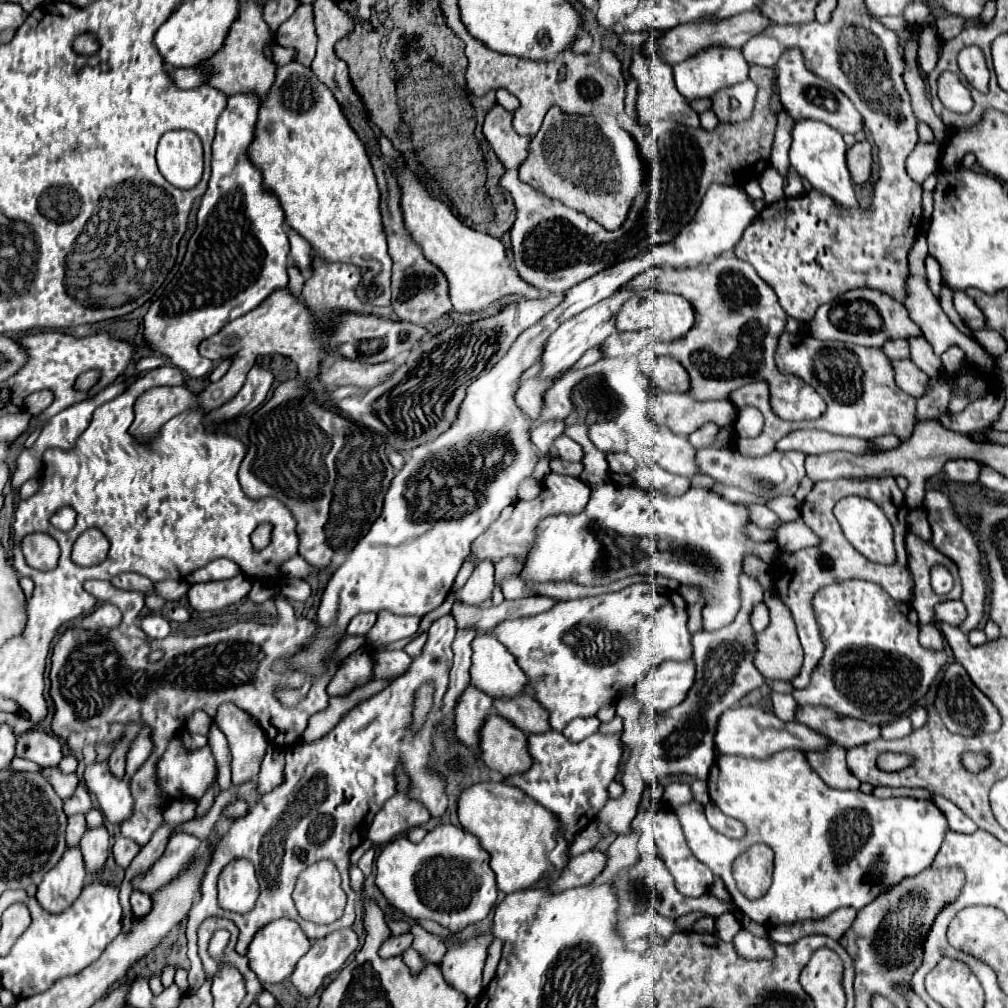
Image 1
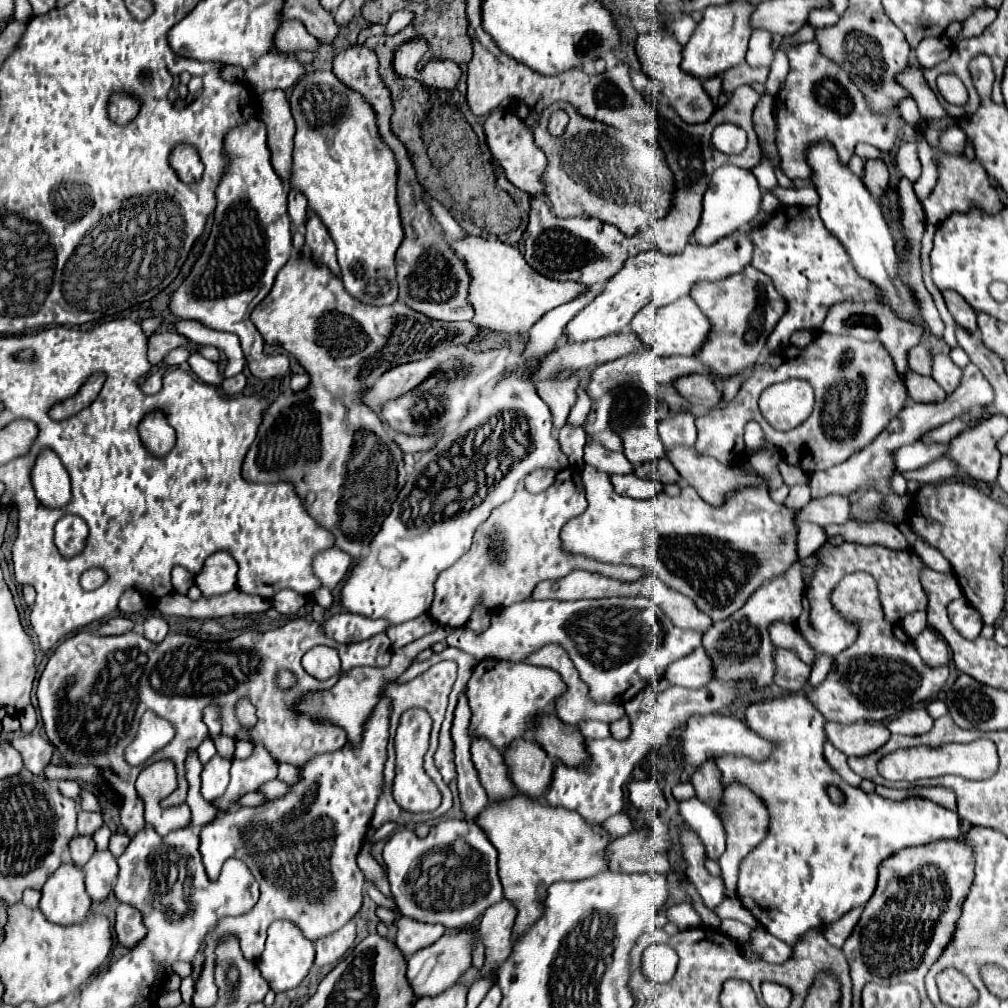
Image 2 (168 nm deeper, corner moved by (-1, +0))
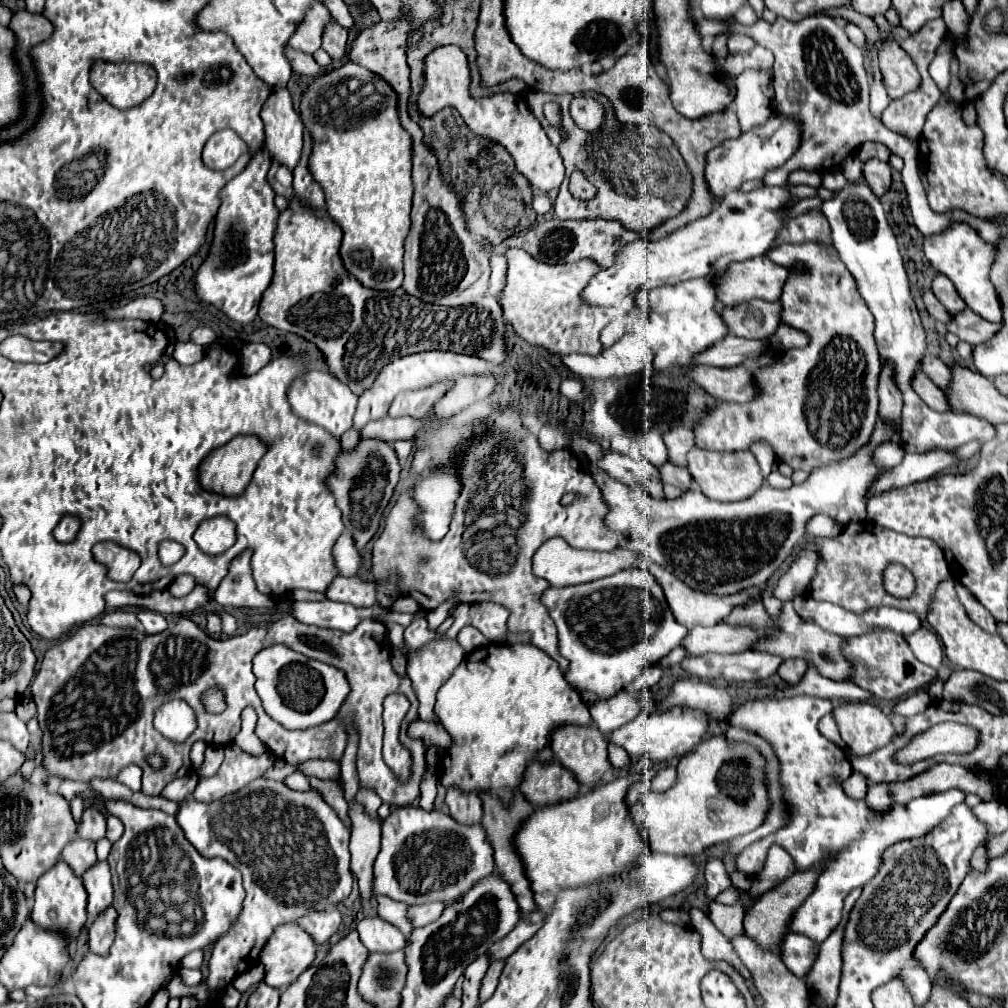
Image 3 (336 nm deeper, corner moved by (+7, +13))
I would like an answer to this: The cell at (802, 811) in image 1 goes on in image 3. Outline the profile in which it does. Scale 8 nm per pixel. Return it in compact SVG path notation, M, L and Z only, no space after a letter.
M793 696L793 698L785 698L785 700L753 700L753 704L743 704L741 708L737 708L737 712L729 720L735 726L749 728L749 730L757 732L759 736L763 736L765 740L769 740L773 744L775 754L781 760L781 784L783 784L783 792L785 792L785 798L787 798L789 810L791 810L789 824L785 828L777 830L773 836L761 838L757 842L745 846L739 852L737 870L749 872L749 874L761 872L763 864L765 864L765 858L767 858L767 850L769 850L771 844L779 844L781 848L785 848L795 858L797 870L811 868L813 864L827 860L831 852L837 852L837 858L829 860L827 866L825 866L825 872L821 872L813 894L805 900L805 904L797 910L797 914L791 920L791 932L801 932L801 934L809 936L811 940L815 940L817 944L827 940L827 936L841 922L843 900L847 898L847 894L853 888L863 888L879 872L881 854L889 846L893 846L893 844L897 844L901 840L911 840L911 838L925 836L937 824L941 824L941 820L945 820L945 816L949 816L953 806L957 806L957 804L961 804L965 800L965 792L949 790L949 792L941 792L941 794L933 794L933 796L923 796L923 798L911 800L907 806L893 806L893 810L887 812L885 816L869 816L869 810L865 808L865 802L845 796L845 792L841 788L841 782L849 776L849 768L843 768L845 752L841 748L837 748L837 744L827 740L817 730L817 722L821 720L821 716L825 712L831 712L831 710L833 710L833 702L831 700L813 698L813 696Z

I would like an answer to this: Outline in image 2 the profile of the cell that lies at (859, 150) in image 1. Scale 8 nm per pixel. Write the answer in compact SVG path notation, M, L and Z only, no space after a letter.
M865 159L861 179L873 197L881 197L881 193L887 189L889 183L889 169L883 163L883 159Z

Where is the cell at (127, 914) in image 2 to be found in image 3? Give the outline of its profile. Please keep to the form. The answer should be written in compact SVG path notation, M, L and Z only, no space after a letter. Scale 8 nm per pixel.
M111 906L109 912L103 912L101 916L97 916L97 920L89 922L89 950L93 954L99 956L109 954L109 948L115 940L115 918L117 912Z

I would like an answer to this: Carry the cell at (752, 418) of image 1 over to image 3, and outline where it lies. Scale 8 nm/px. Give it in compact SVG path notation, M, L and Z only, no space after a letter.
M753 444L751 452L755 454L759 466L761 466L761 474L763 478L767 480L767 476L771 474L773 470L773 464L775 464L775 456L773 456L773 450L767 446L767 444Z

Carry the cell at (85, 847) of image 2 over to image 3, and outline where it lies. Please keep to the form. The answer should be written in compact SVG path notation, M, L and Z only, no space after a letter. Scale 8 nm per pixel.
M77 838L73 844L65 846L63 860L69 864L69 868L73 870L73 874L83 876L97 862L95 844L89 844L89 840Z

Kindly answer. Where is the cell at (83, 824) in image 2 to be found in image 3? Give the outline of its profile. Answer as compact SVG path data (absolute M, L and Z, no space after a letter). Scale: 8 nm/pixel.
M87 808L83 812L83 820L77 826L77 834L83 840L91 840L91 842L99 842L101 838L105 838L107 832L107 824L105 824L105 816L97 810L97 808Z

